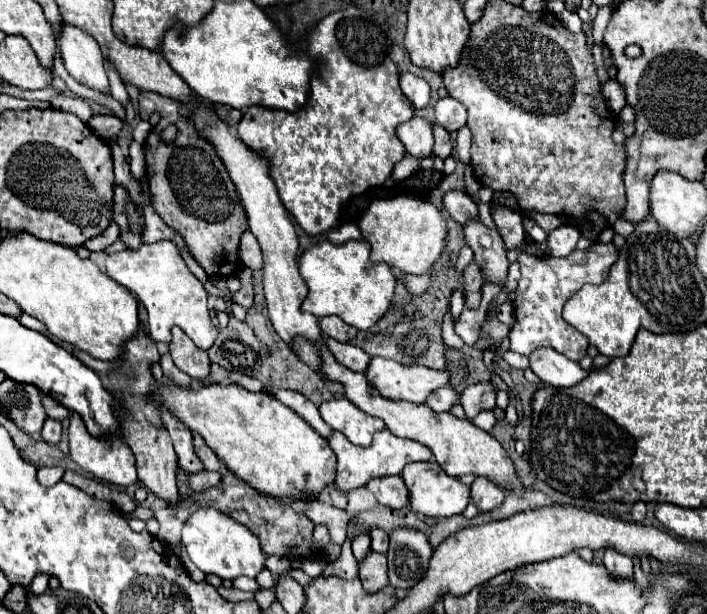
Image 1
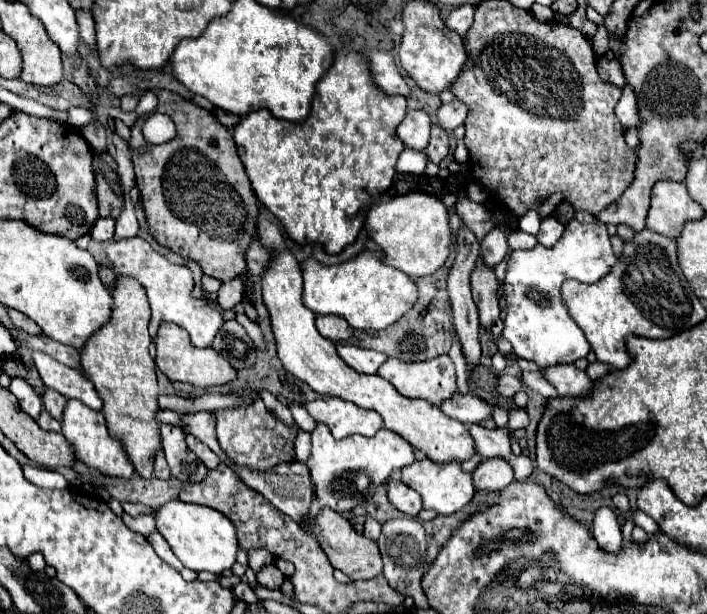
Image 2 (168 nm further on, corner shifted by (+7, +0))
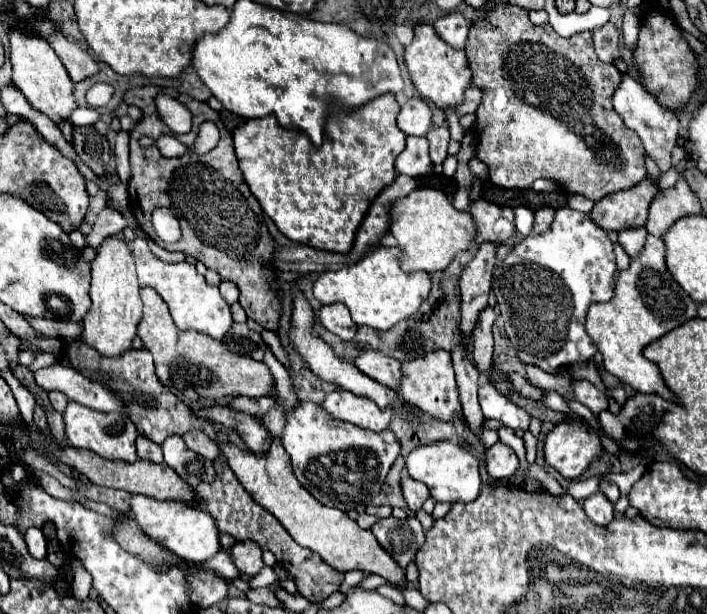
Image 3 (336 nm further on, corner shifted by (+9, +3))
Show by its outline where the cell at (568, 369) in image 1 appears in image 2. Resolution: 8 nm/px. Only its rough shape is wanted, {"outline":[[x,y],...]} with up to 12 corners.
{"outline":[[573,364],[545,368],[559,396],[585,398],[589,376]]}

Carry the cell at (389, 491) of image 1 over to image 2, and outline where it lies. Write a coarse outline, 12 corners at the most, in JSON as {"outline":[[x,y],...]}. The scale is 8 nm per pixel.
{"outline":[[403,482],[387,486],[397,510],[417,516],[423,510],[421,496]]}

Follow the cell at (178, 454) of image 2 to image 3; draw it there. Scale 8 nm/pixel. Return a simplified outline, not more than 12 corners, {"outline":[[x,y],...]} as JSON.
{"outline":[[179,435],[163,441],[165,463],[189,485],[215,477],[213,463]]}

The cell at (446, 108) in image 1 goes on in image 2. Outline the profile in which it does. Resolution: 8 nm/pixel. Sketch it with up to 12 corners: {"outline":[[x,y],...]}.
{"outline":[[459,100],[437,110],[441,128],[455,130],[465,122],[469,106]]}

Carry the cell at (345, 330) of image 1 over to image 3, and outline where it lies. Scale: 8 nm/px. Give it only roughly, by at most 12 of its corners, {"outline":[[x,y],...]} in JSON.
{"outline":[[341,303],[323,305],[319,321],[341,339],[353,339],[357,325]]}

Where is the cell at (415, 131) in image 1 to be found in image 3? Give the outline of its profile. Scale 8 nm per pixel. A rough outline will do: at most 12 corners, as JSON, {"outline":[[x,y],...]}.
{"outline":[[409,99],[397,115],[405,135],[423,137],[431,111],[423,99]]}

